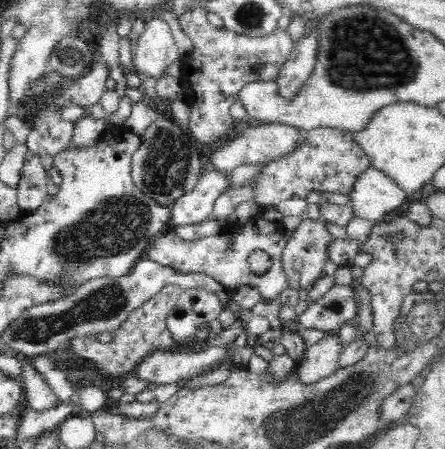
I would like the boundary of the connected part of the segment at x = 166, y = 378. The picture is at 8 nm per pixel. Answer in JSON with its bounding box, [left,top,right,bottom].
[134,347,229,385]

